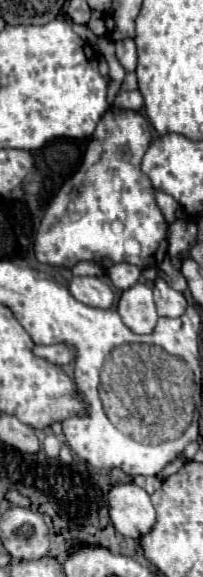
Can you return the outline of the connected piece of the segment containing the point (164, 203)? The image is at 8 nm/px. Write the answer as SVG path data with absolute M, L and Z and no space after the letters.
M155 191L155 201L157 201L157 205L159 205L159 209L161 209L161 213L165 215L165 219L167 219L167 223L171 225L177 217L175 217L175 213L177 213L177 201L173 199L173 197L169 197L167 193L163 193L163 191Z

